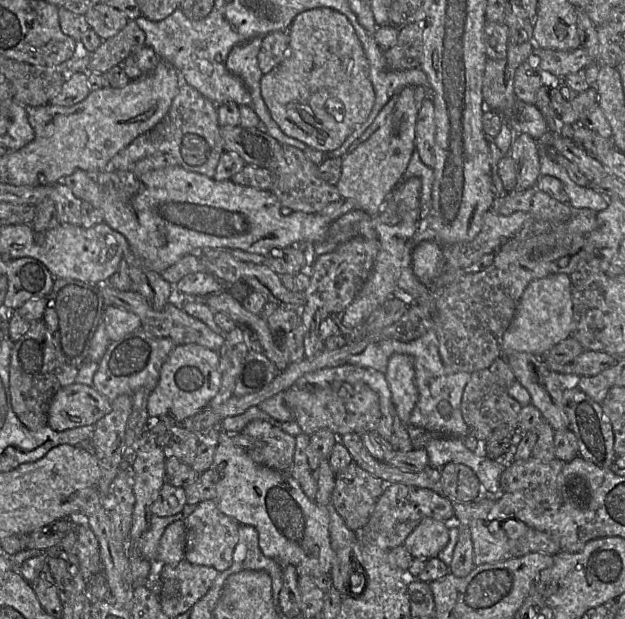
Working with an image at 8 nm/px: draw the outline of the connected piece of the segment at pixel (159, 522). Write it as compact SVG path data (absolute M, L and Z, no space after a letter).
M185 504L178 514L168 517L152 515L150 525L136 542L136 551L144 559L156 563L160 539L166 527L177 520L184 521L196 508L196 505Z

